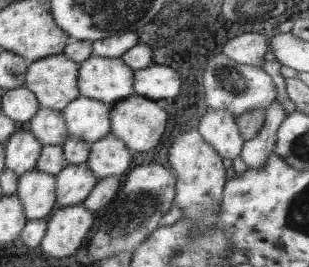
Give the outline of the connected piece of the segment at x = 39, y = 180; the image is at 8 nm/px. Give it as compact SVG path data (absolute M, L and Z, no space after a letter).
M35 166L18 176L16 195L27 220L42 219L53 211L56 202L56 179Z

